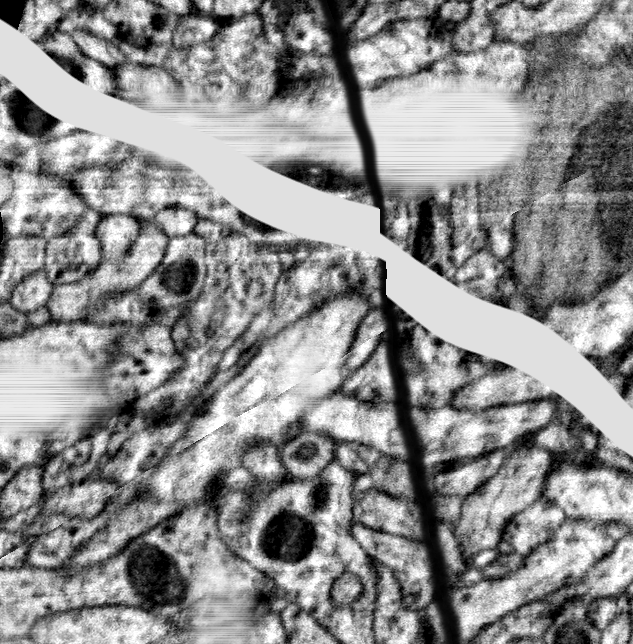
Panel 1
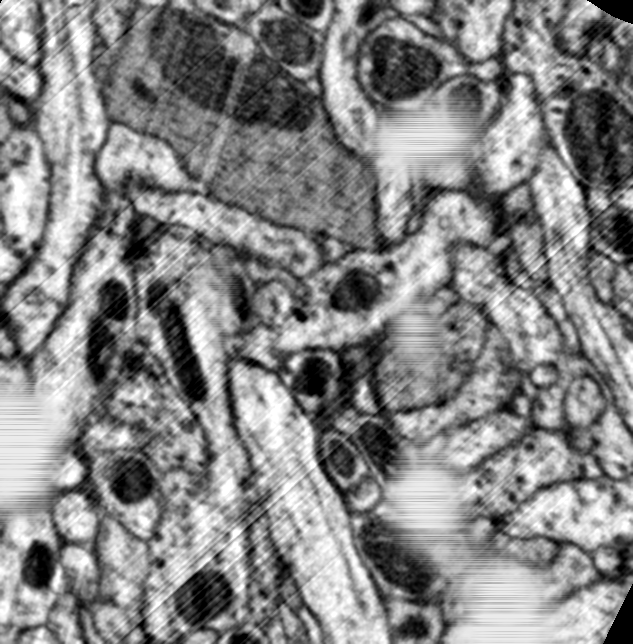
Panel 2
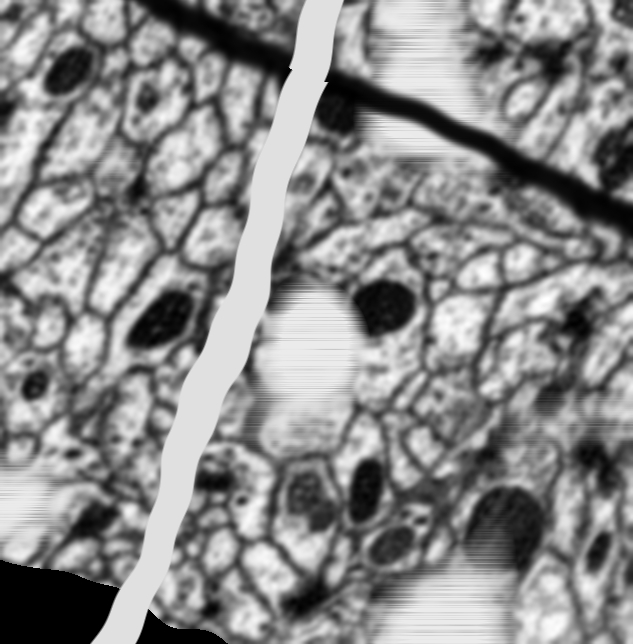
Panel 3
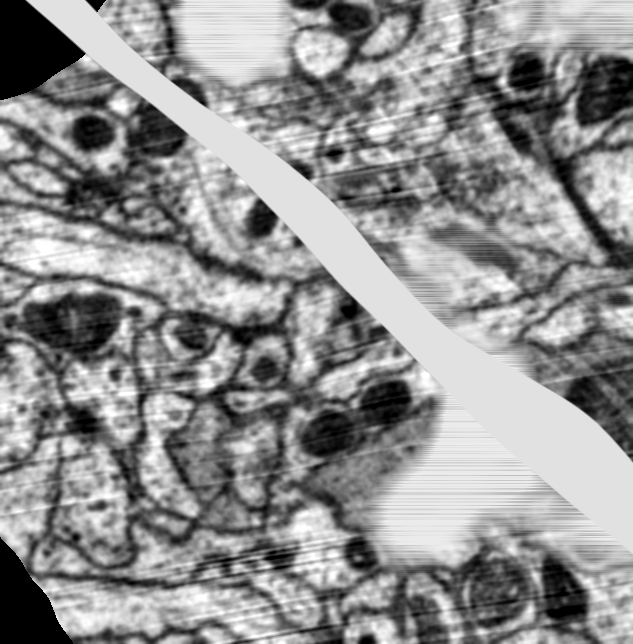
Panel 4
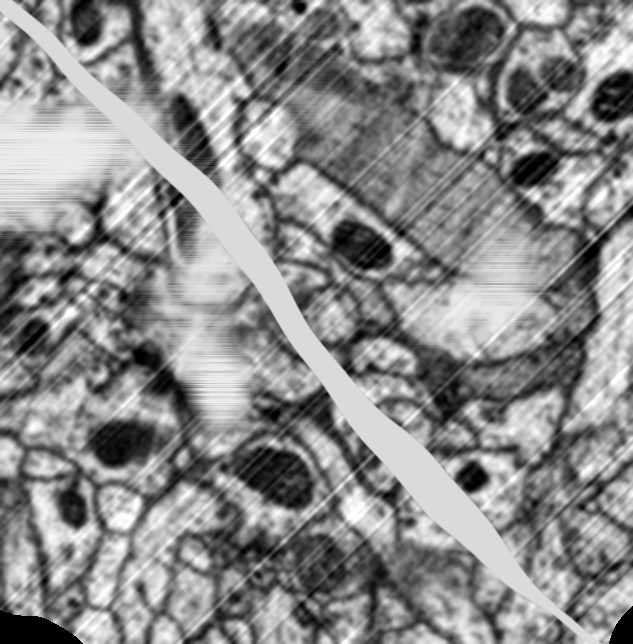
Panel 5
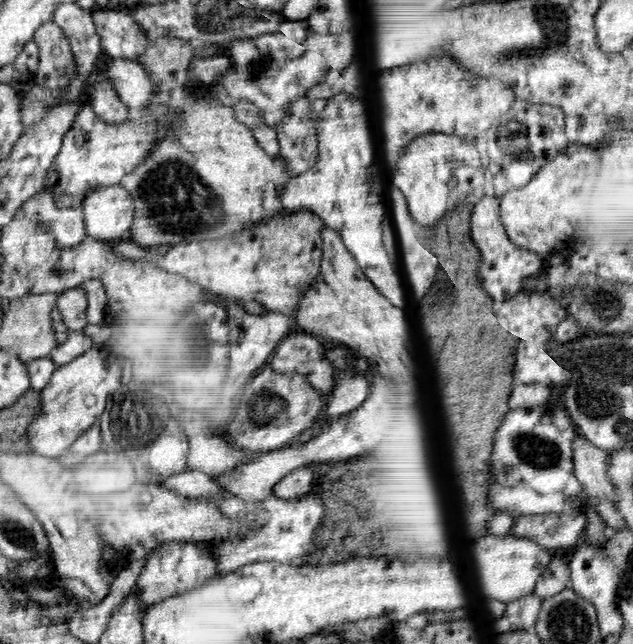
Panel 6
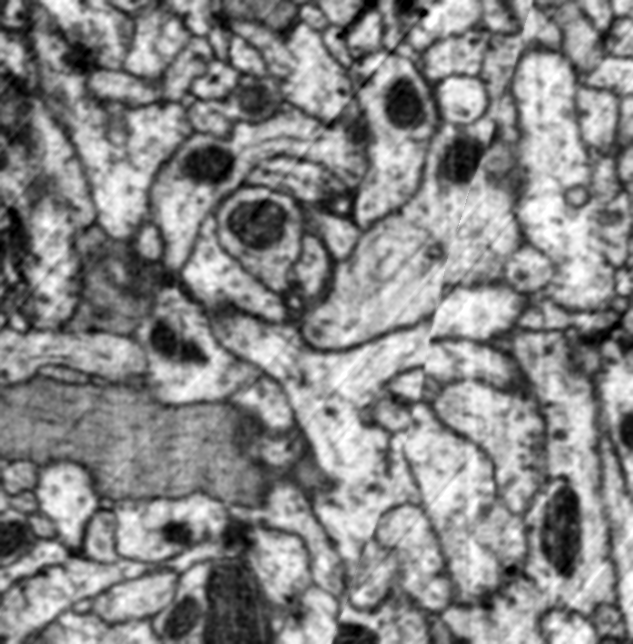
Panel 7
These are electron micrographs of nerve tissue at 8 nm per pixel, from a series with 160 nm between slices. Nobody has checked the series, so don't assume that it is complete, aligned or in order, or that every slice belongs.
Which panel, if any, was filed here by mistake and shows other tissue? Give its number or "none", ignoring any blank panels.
3

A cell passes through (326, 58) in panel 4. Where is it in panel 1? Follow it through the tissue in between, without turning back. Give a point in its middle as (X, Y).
(118, 234)

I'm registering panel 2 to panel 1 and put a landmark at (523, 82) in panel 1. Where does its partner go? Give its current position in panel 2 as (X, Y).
(83, 103)

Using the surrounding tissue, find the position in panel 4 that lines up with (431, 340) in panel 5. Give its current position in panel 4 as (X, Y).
(250, 416)

